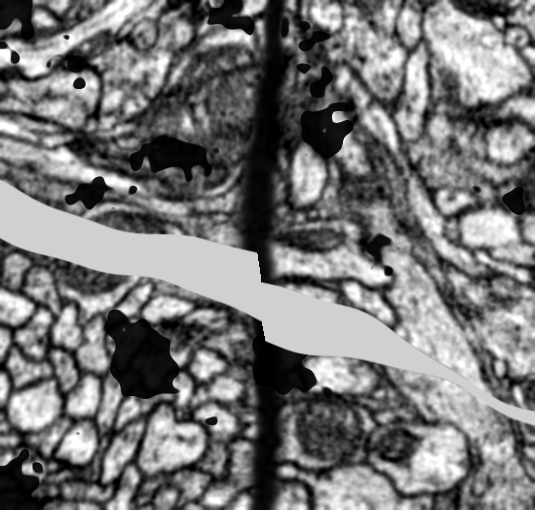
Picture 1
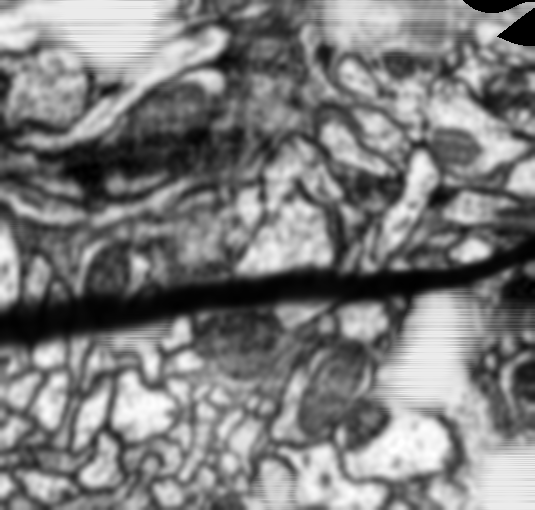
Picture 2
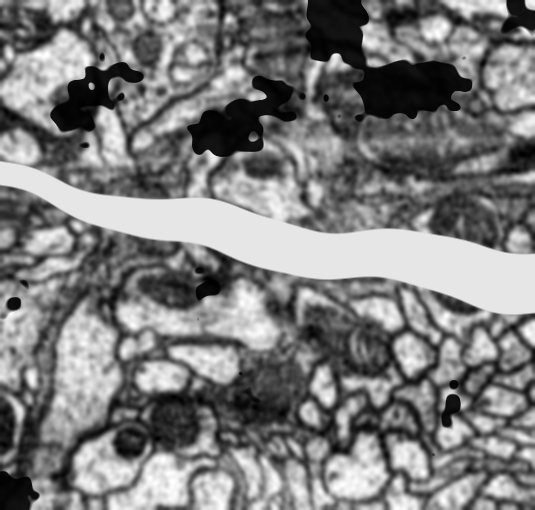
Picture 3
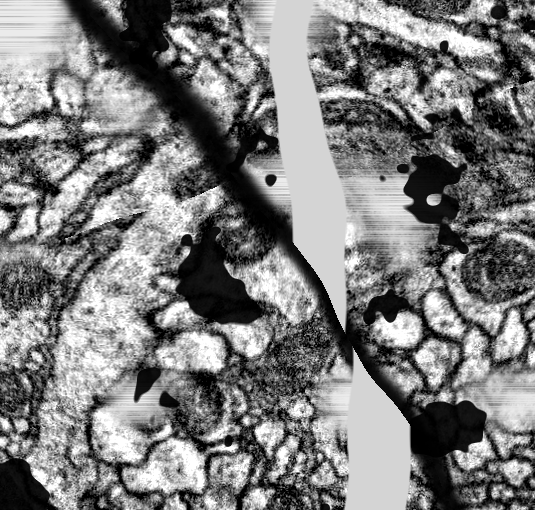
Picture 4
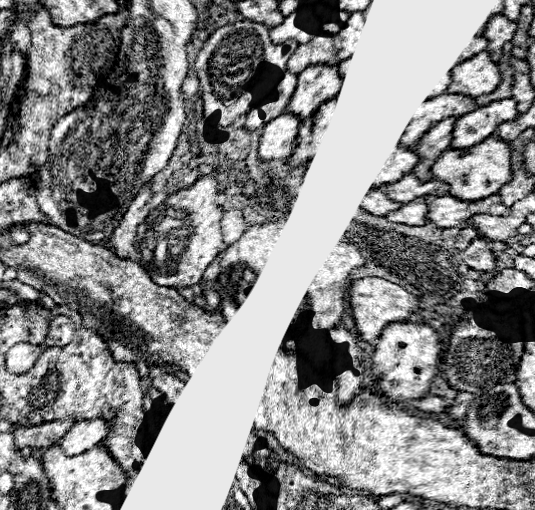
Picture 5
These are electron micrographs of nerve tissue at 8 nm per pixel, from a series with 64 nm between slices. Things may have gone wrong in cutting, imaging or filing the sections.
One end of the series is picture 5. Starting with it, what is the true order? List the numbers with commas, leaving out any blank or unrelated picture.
5, 4, 1, 3, 2

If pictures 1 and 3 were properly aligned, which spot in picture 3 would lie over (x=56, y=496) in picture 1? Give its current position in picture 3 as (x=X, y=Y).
(x=476, y=473)

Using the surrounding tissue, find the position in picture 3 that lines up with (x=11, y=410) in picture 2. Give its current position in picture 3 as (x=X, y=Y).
(x=489, y=429)

